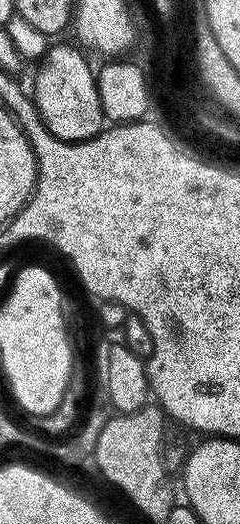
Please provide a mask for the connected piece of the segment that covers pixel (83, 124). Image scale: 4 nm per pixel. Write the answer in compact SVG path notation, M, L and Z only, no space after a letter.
M51 44L47 48L38 65L38 74L34 77L32 100L42 116L42 122L48 131L52 131L52 135L56 135L56 139L87 141L97 137L104 128L98 83L95 70L90 70L90 65L86 62L87 54L81 48L70 45Z

